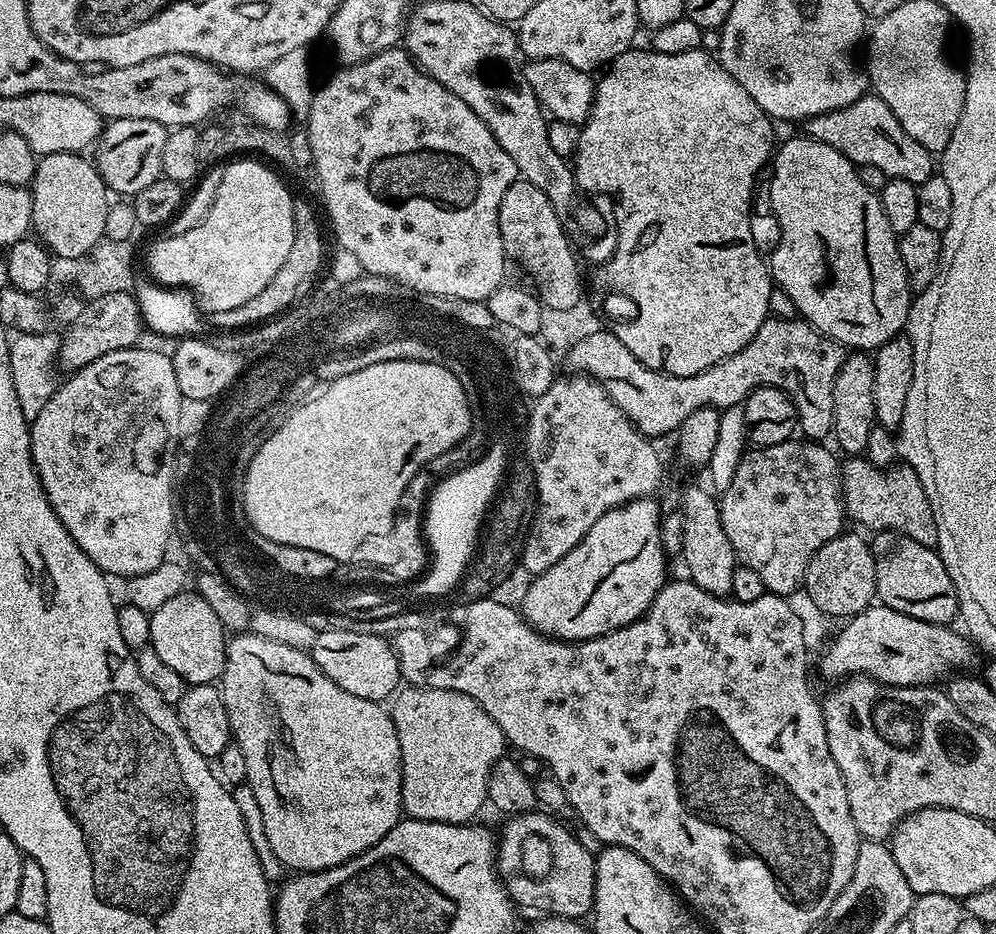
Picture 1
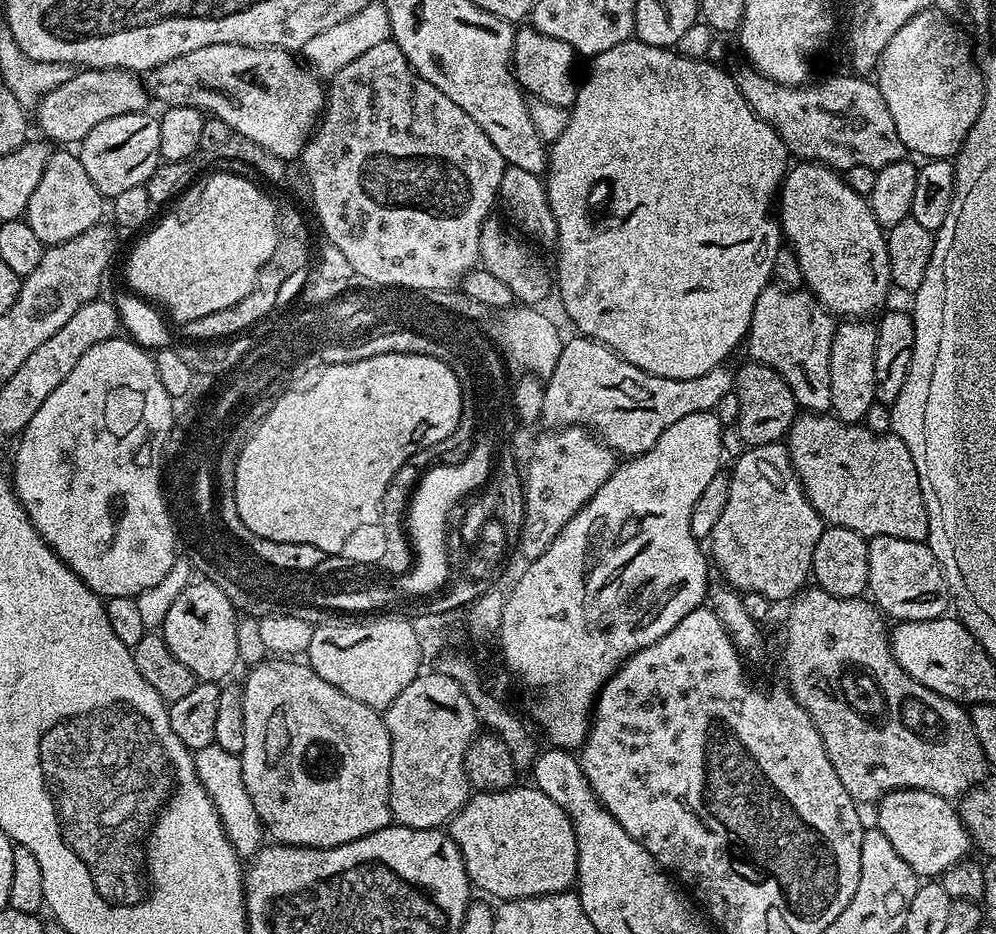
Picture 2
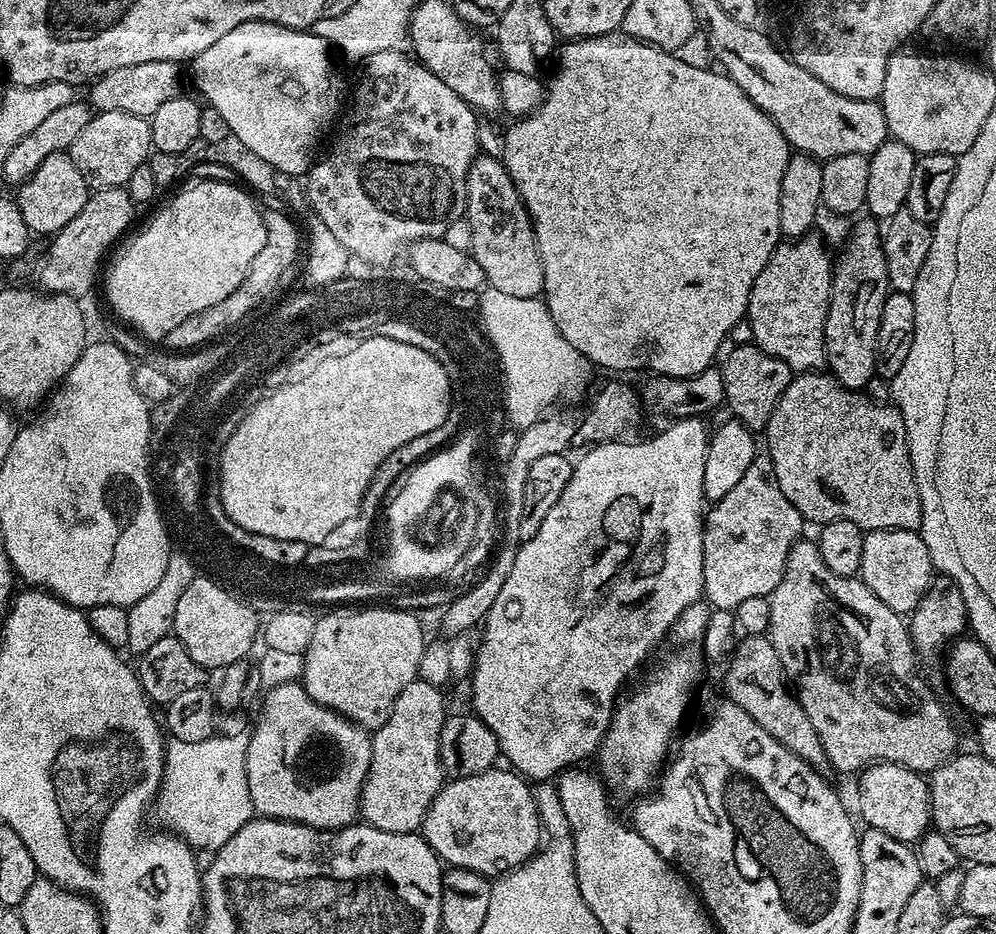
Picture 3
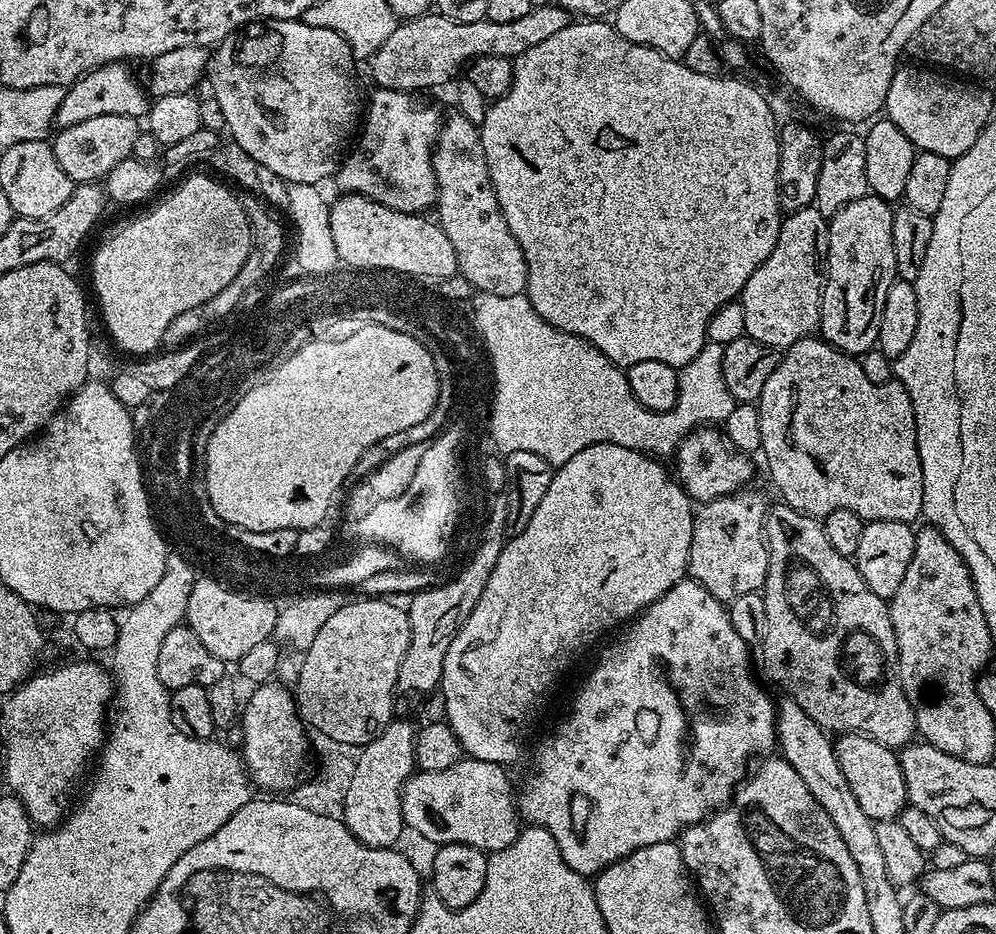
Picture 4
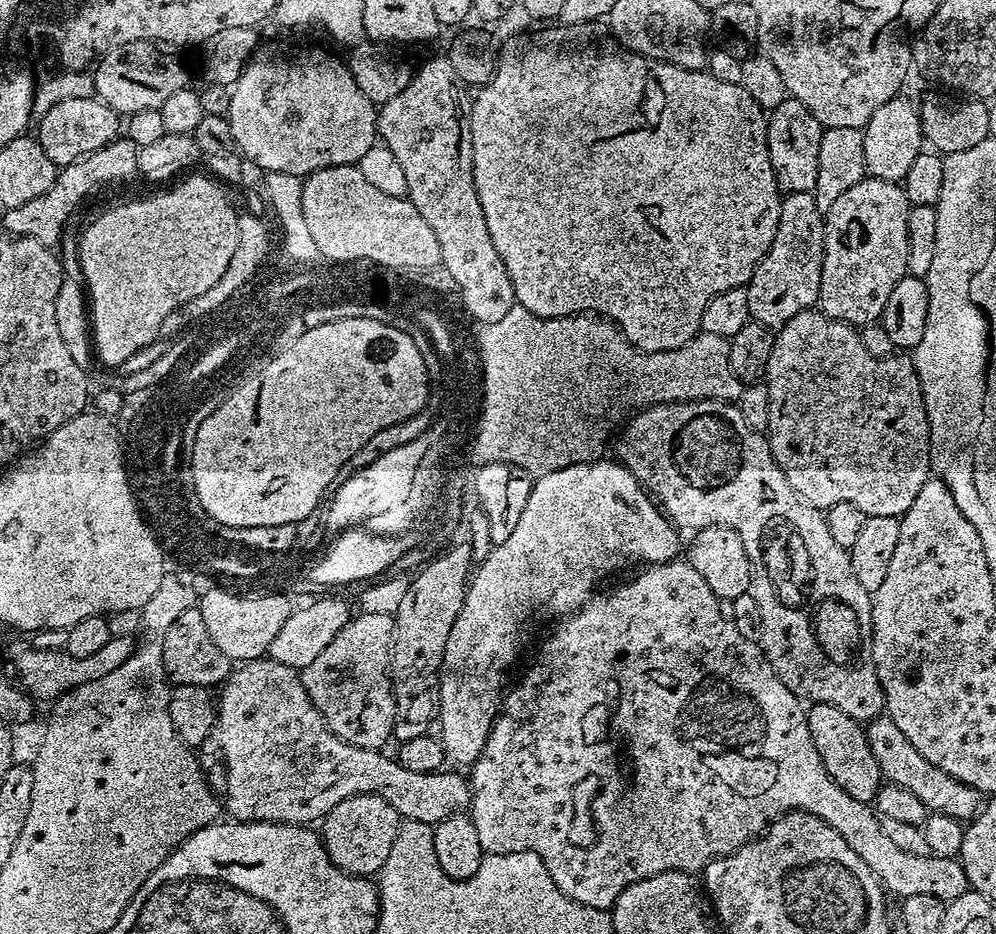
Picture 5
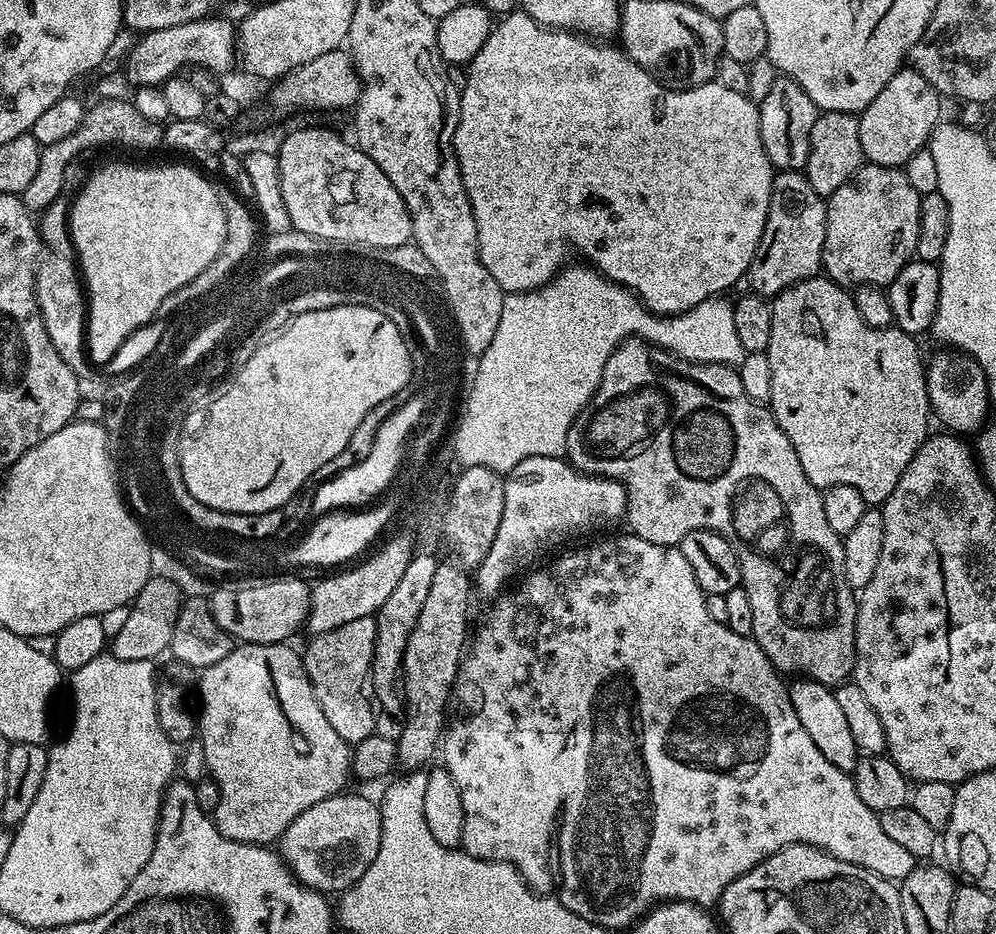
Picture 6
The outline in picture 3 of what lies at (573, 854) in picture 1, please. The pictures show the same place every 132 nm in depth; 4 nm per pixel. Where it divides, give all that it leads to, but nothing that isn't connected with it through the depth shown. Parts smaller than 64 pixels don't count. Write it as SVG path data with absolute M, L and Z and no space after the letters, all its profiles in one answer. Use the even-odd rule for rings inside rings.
M493 766L482 774L449 779L434 798L422 825L422 835L445 865L499 878L526 863L538 851L542 843L542 829L529 781L507 767L500 767Z

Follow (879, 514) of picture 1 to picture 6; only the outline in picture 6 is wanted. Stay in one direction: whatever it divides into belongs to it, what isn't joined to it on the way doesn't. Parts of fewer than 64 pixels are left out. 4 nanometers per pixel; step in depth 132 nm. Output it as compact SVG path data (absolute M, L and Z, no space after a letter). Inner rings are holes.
M823 274L812 276L808 280L790 286L785 292L779 292L771 301L771 306L772 325L770 326L770 342L767 351L773 383L770 411L778 422L782 434L786 434L786 438L790 438L790 446L794 446L794 454L798 454L798 462L802 462L802 470L806 470L806 478L810 478L812 485L821 490L830 486L854 486L854 490L858 490L862 494L862 498L868 505L883 505L884 500L890 498L894 486L898 486L898 478L902 478L902 474L906 470L906 466L910 466L914 454L918 454L918 450L930 435L930 429L928 429L930 409L924 378L926 364L923 359L920 361L920 348L916 345L917 337L895 326L891 328L870 326L862 318L862 314L858 314L855 295L847 287L836 284Z

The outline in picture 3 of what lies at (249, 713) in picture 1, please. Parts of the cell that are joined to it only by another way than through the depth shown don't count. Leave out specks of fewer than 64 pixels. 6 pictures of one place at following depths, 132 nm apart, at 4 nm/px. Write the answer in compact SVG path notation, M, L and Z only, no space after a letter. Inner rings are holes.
M303 683L280 684L277 688L267 689L262 703L258 709L260 717L256 720L256 729L251 729L246 750L246 782L250 786L250 798L252 807L260 816L269 816L271 820L293 820L299 824L305 824L311 828L345 828L347 824L357 819L360 810L360 795L366 774L370 770L370 754L372 753L372 738L367 728L357 728L355 724L332 712L326 706L314 702L310 694L306 694Z

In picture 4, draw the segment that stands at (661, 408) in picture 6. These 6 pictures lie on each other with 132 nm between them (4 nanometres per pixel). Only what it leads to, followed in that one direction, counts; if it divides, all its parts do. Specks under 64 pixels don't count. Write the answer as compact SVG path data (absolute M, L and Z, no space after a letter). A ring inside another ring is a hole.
M701 426L689 432L676 447L674 472L693 501L716 500L720 496L741 491L747 485L744 483L752 476L752 459L749 453L734 450L719 427ZM780 502L769 507L768 515L764 517L764 541L768 543L768 569L766 570L766 582L762 589L764 601L766 602L766 638L762 645L764 651L764 664L768 667L768 676L784 691L787 699L798 702L818 726L832 734L843 734L845 732L860 732L864 736L874 738L885 744L887 748L899 750L906 744L913 743L917 735L916 730L916 709L913 708L910 698L900 685L900 679L896 673L896 639L894 638L894 626L888 613L889 601L883 600L862 578L855 563L849 557L838 554L830 546L830 538L826 538L826 530L823 523L815 516L804 516L798 510L789 508L787 504Z

